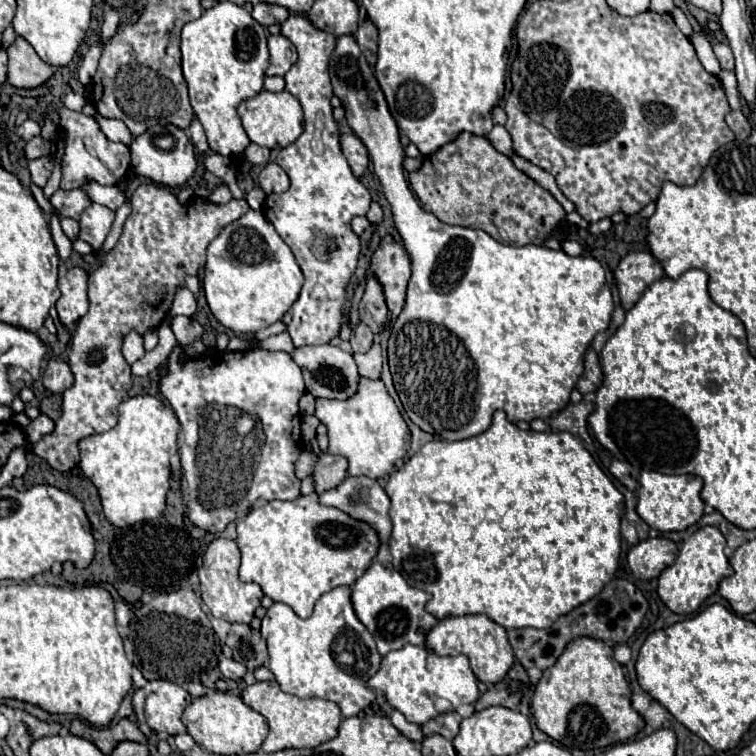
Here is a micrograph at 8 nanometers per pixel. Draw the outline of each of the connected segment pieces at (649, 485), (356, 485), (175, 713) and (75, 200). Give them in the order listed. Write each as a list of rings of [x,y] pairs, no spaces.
[[[643,471],[639,483],[641,483],[641,487],[639,487],[637,513],[651,529],[683,531],[701,519],[703,507],[705,507],[705,503],[699,497],[701,487],[703,487],[701,477],[697,477],[697,475],[663,475],[657,471]]]
[[[345,477],[345,481],[323,495],[319,495],[323,505],[341,509],[349,517],[367,523],[379,535],[381,543],[391,537],[389,521],[389,497],[385,489],[371,477]]]
[[[147,681],[147,685],[133,695],[137,719],[145,721],[153,731],[165,731],[169,735],[187,731],[181,715],[189,703],[189,693],[171,681]]]
[[[81,187],[79,189],[71,189],[71,191],[59,189],[49,201],[51,201],[51,205],[55,207],[55,211],[61,217],[69,217],[69,219],[75,219],[75,221],[79,221],[81,213],[93,203],[91,197]]]

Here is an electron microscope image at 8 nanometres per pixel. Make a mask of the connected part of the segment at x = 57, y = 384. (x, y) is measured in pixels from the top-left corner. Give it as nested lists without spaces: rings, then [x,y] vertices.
[[[51,359],[45,373],[43,373],[43,385],[51,393],[63,393],[73,385],[73,373],[69,369],[69,363],[63,359]]]

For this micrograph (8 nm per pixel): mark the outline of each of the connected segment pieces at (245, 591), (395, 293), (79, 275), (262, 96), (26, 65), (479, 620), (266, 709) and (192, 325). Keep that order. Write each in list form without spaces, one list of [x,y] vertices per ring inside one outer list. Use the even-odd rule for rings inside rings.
[[[217,537],[215,541],[211,541],[203,555],[203,563],[199,567],[199,581],[201,581],[199,591],[213,617],[225,619],[229,623],[251,623],[255,609],[261,605],[263,591],[257,583],[239,581],[237,577],[239,559],[241,559],[241,553],[235,541],[223,539],[223,537]]]
[[[393,235],[383,237],[371,257],[369,273],[381,283],[390,318],[394,320],[405,305],[407,284],[411,276],[411,259],[403,243],[395,241]]]
[[[71,267],[59,279],[61,297],[55,305],[63,325],[77,323],[87,313],[87,271],[81,267]]]
[[[263,89],[255,97],[245,99],[239,105],[237,113],[239,113],[241,121],[243,121],[243,127],[245,127],[247,135],[249,135],[249,139],[253,143],[269,147],[269,149],[287,147],[303,133],[303,109],[301,109],[301,103],[289,91],[273,93],[273,91]]]
[[[17,37],[17,41],[7,49],[9,55],[9,71],[7,81],[13,87],[19,89],[33,89],[43,85],[51,75],[53,67],[47,65],[23,37]]]
[[[465,615],[465,617],[447,617],[439,621],[425,639],[425,645],[431,653],[445,657],[445,655],[465,655],[469,657],[471,669],[475,677],[483,683],[497,683],[501,681],[509,667],[513,665],[513,649],[507,641],[507,633],[501,625],[491,621],[487,615]]]
[[[257,681],[253,685],[247,685],[241,693],[241,699],[261,713],[269,723],[269,735],[263,741],[261,749],[265,753],[275,753],[289,747],[317,747],[323,741],[329,741],[335,737],[337,727],[341,723],[341,711],[333,701],[325,699],[301,699],[291,693],[283,693],[277,681]]]
[[[177,315],[177,317],[171,321],[171,329],[173,329],[179,345],[193,343],[193,341],[197,341],[197,339],[203,335],[201,323],[195,321],[195,319],[191,319],[191,317],[185,317],[185,315]]]

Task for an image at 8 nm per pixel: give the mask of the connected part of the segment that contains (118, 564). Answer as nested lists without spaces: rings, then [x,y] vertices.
[[[27,451],[27,461],[29,461],[29,467],[27,467],[25,475],[19,477],[19,479],[13,479],[13,487],[17,491],[27,491],[29,487],[39,485],[39,483],[43,483],[43,485],[49,483],[51,487],[57,487],[61,491],[75,495],[87,511],[87,517],[91,521],[93,535],[95,535],[95,541],[97,541],[97,551],[95,551],[91,565],[81,569],[81,575],[85,577],[83,585],[109,583],[117,589],[117,593],[127,603],[135,603],[145,593],[181,587],[189,579],[189,575],[197,569],[199,541],[193,539],[191,533],[189,533],[187,521],[183,517],[185,505],[183,505],[181,493],[169,493],[167,495],[167,507],[165,507],[165,511],[161,513],[159,519],[151,519],[151,521],[143,521],[143,523],[133,525],[133,527],[119,529],[119,527],[113,527],[111,523],[105,521],[105,517],[101,513],[97,487],[81,473],[81,469],[75,467],[75,469],[61,475],[59,471],[53,471],[49,467],[49,463],[45,463],[33,451]]]

